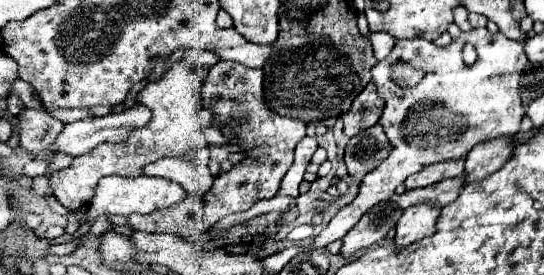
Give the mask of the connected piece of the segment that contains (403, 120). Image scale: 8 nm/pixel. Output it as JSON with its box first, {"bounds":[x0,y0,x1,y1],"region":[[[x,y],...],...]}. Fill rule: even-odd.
{"bounds":[313,28,527,248],"region":[[[487,28],[463,32],[447,48],[437,48],[429,40],[397,40],[387,58],[371,69],[377,92],[385,96],[385,108],[379,122],[387,132],[391,152],[363,178],[357,198],[337,212],[329,226],[315,238],[313,246],[325,248],[333,240],[343,238],[365,212],[393,196],[395,188],[421,168],[437,162],[459,160],[479,142],[517,134],[525,116],[519,96],[519,78],[525,64],[527,56],[521,44],[509,40],[501,32],[489,34]],[[467,42],[477,50],[477,60],[471,66],[463,62],[463,46]],[[395,62],[409,62],[415,68],[423,68],[425,78],[421,84],[401,88],[392,78],[391,66]]]}

